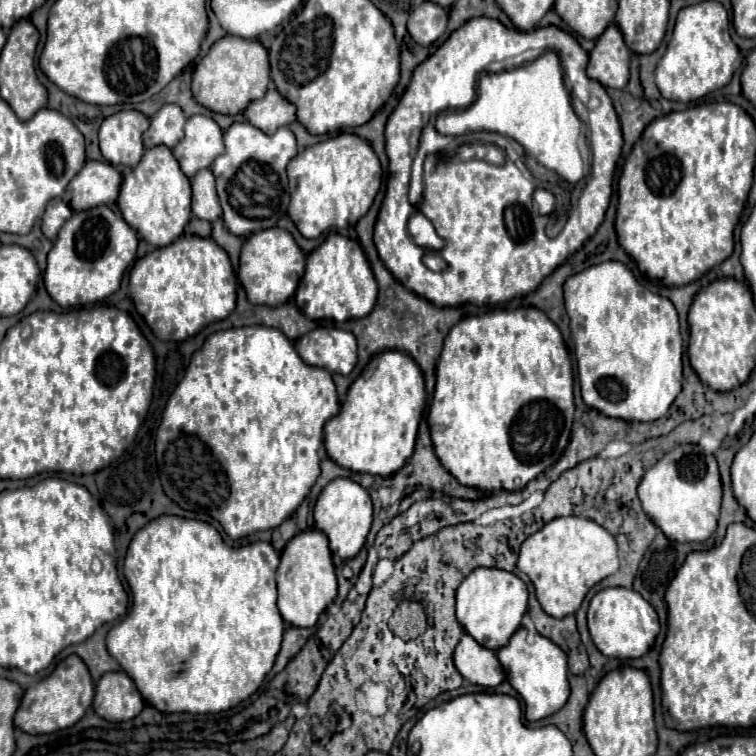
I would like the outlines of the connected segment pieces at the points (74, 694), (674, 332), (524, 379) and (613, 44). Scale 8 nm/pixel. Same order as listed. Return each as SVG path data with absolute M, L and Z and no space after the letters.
M70 654L68 658L58 662L58 666L50 676L42 678L38 684L26 690L20 708L14 716L14 724L28 734L50 734L54 730L62 730L76 724L84 716L84 712L92 706L92 700L94 700L94 680L86 664L82 664L82 658Z
M616 260L590 266L564 282L584 404L604 416L636 422L662 418L682 390L684 342L674 304L644 288Z
M532 306L514 310L496 309L481 315L462 318L444 338L444 348L442 348L442 354L436 366L435 392L428 410L430 437L438 460L464 486L474 486L480 490L506 490L506 492L522 490L530 480L534 480L540 472L544 472L548 466L552 466L562 456L570 440L570 428L572 428L572 418L574 418L572 384L574 384L574 376L572 376L569 351L562 340L560 330L542 310Z
M610 24L590 52L586 74L606 88L624 88L630 78L630 50L618 24Z

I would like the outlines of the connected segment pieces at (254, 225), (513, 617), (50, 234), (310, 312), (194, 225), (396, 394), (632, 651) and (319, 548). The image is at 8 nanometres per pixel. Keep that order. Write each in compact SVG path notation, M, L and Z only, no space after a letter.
M234 122L224 132L226 152L212 164L216 188L224 210L224 224L236 236L272 228L288 208L288 178L286 166L298 154L296 138L290 128L278 128L274 134L264 134L250 122Z
M474 568L456 590L456 618L464 630L490 650L508 644L510 636L520 628L528 608L526 584L512 572L500 568Z
M54 198L50 200L50 204L46 206L46 212L42 216L42 232L46 238L56 240L62 224L72 216L72 208L66 200L62 198Z
M330 234L316 250L308 254L306 272L296 290L296 304L310 320L336 320L344 322L350 318L364 318L376 304L378 286L362 246L342 234Z
M192 218L192 220L188 222L188 226L186 226L186 232L188 232L188 234L196 234L196 236L210 236L212 226L210 226L210 222L206 222L206 220Z
M384 350L376 354L362 370L360 378L354 380L352 386L348 388L348 396L346 402L342 404L342 410L334 418L330 418L324 426L324 446L328 456L336 464L352 472L366 472L372 476L390 476L398 472L414 452L414 442L424 412L424 402L426 402L424 378L414 358L398 350Z
M624 586L604 588L592 598L587 611L587 625L598 650L610 658L644 656L652 648L652 644L660 632L658 614L650 606L650 602L642 600L642 596L638 596L638 592L634 592L632 588L624 588Z
M318 530L298 532L282 550L276 582L278 582L278 610L282 618L298 628L314 626L318 622L318 616L334 602L338 594L338 580L326 534Z

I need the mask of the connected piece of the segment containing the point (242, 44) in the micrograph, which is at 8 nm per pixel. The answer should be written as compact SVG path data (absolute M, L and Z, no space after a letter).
M226 34L216 40L208 54L196 64L192 76L192 92L198 104L220 112L220 114L240 114L252 100L260 100L266 94L270 82L268 52L258 40L246 40L240 36Z

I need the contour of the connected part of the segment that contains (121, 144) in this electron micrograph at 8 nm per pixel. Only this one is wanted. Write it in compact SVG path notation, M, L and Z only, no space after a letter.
M120 110L104 118L98 134L102 156L116 168L134 168L144 154L142 134L148 126L148 116L138 110Z

